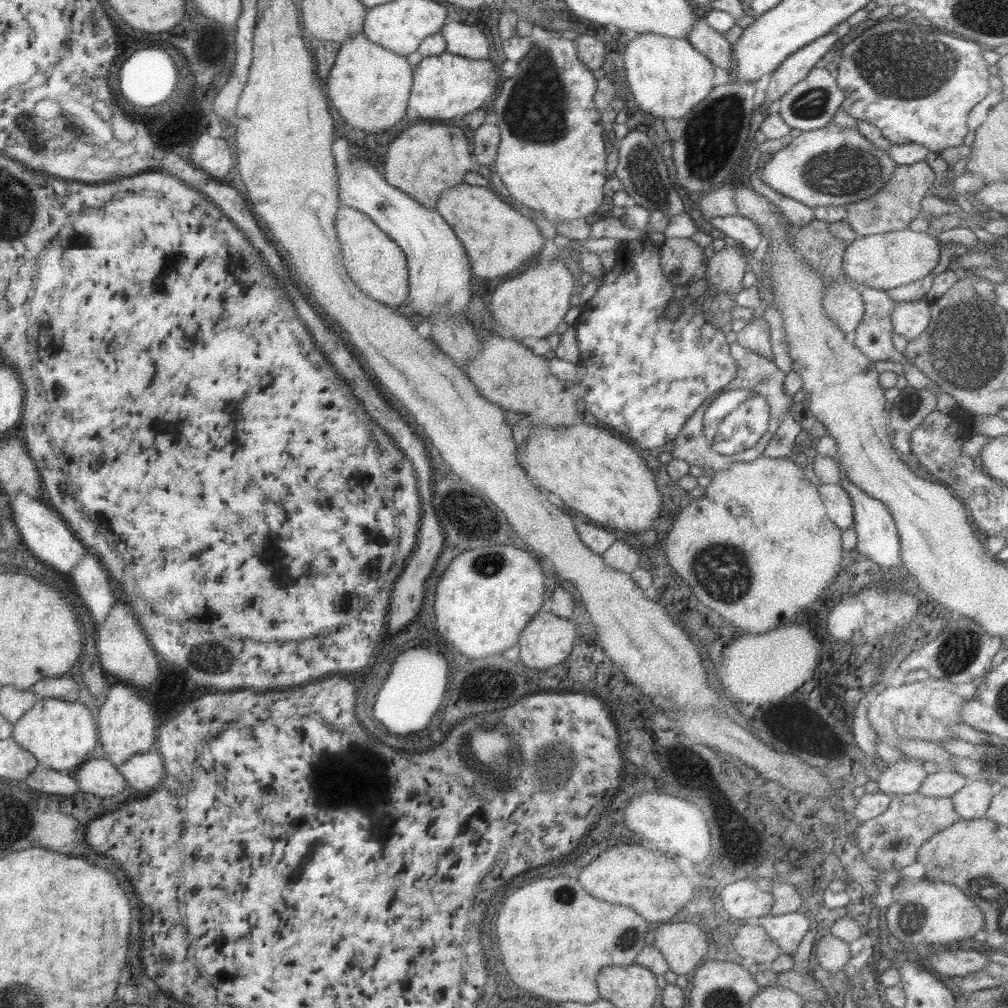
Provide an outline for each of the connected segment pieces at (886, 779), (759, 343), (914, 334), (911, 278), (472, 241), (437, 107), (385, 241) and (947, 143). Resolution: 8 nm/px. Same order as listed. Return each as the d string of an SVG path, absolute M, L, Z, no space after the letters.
M900 758L896 762L886 763L884 769L880 768L878 788L880 792L890 796L916 793L926 775L921 761Z
M757 315L749 320L745 327L737 332L735 342L744 346L746 350L760 354L766 360L773 360L770 346L770 326L762 315Z
M926 300L901 301L892 310L892 328L906 340L918 339L930 325L930 307Z
M909 228L883 232L877 235L856 237L846 247L842 257L842 270L857 287L887 291L890 288L920 280L939 270L941 243L927 232L915 232Z
M462 183L440 193L436 208L438 214L453 228L467 252L474 278L493 280L524 271L547 241L532 219L520 214L518 209L490 187Z
M444 51L438 56L423 58L414 67L414 76L408 108L416 110L422 118L450 120L456 116L470 115L492 96L498 84L496 68L489 59L470 60Z
M340 206L336 211L336 240L342 250L342 262L350 280L364 294L397 310L408 298L408 265L404 251L366 214L354 208Z
M902 4L892 6L893 19L868 28L842 50L836 75L845 96L840 110L859 122L874 124L891 144L919 144L929 151L943 153L947 148L956 149L963 144L969 132L966 120L970 110L991 91L989 65L982 57L983 48L976 42L938 34L929 20L923 16L908 18L907 12L908 8Z

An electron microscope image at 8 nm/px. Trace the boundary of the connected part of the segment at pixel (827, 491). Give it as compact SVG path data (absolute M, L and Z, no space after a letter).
M840 482L820 484L817 489L822 501L824 501L826 515L829 516L830 520L841 530L853 528L854 508L852 499L844 486Z

